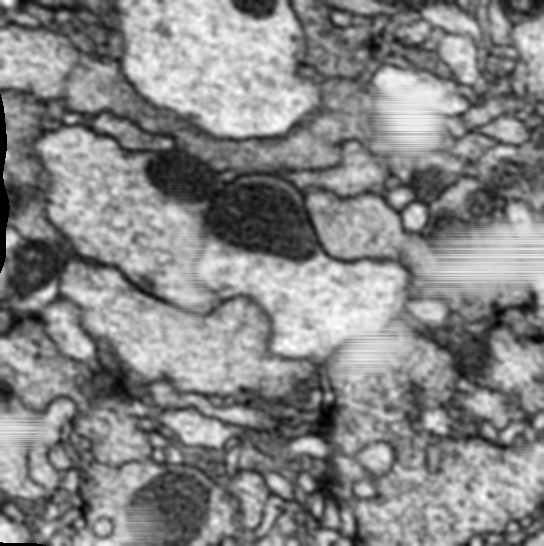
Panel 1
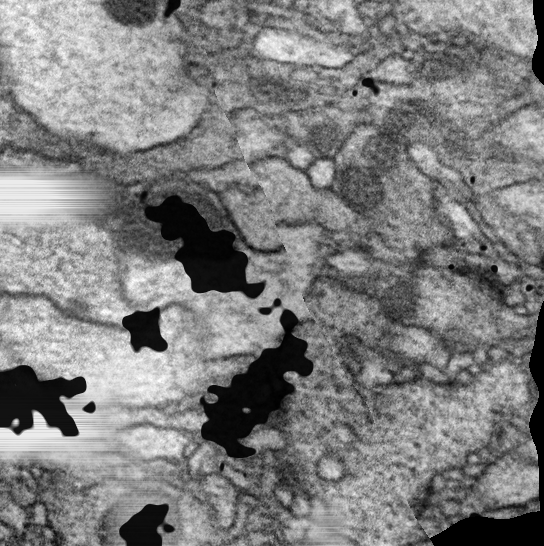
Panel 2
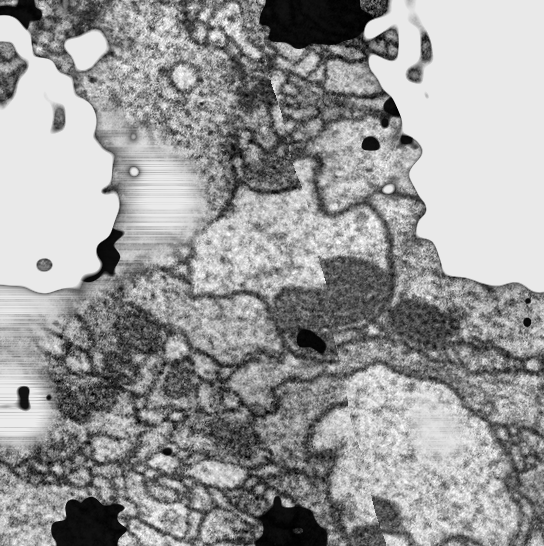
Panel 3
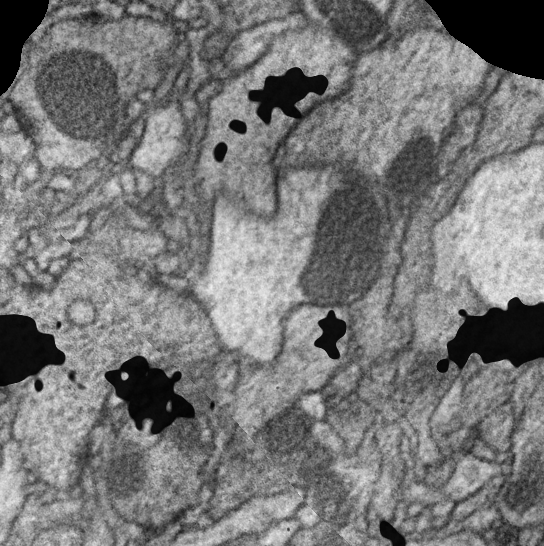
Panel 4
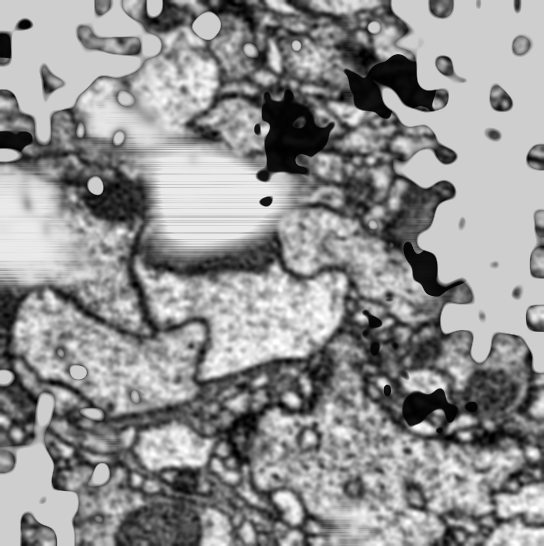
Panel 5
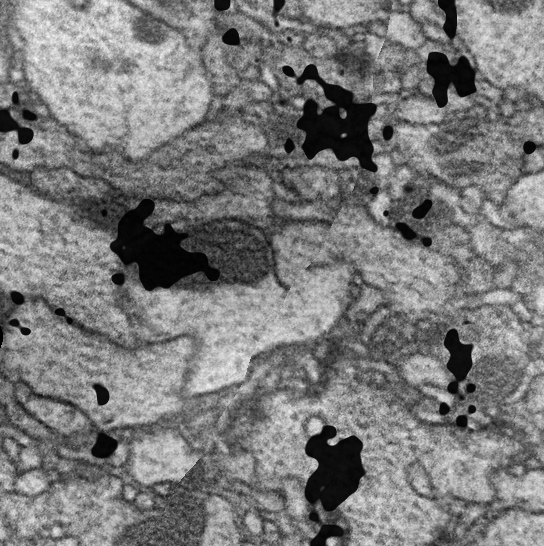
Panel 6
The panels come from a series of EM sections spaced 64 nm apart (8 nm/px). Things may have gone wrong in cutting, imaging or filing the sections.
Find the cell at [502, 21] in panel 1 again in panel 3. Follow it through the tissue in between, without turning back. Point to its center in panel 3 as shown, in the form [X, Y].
[126, 544]

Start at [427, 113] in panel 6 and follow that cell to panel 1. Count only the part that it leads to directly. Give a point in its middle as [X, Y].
[506, 130]

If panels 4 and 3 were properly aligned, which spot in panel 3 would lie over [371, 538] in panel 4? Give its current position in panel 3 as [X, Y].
[73, 450]

